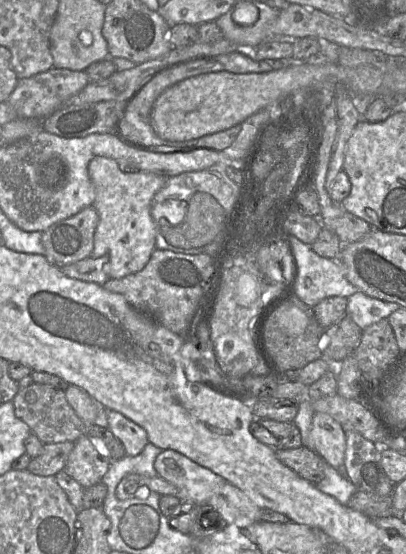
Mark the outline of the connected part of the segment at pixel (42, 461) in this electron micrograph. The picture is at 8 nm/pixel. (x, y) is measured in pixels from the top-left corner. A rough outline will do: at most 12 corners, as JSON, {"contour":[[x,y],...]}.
{"contour":[[74,442],[43,444],[27,470],[55,476],[65,469]]}

